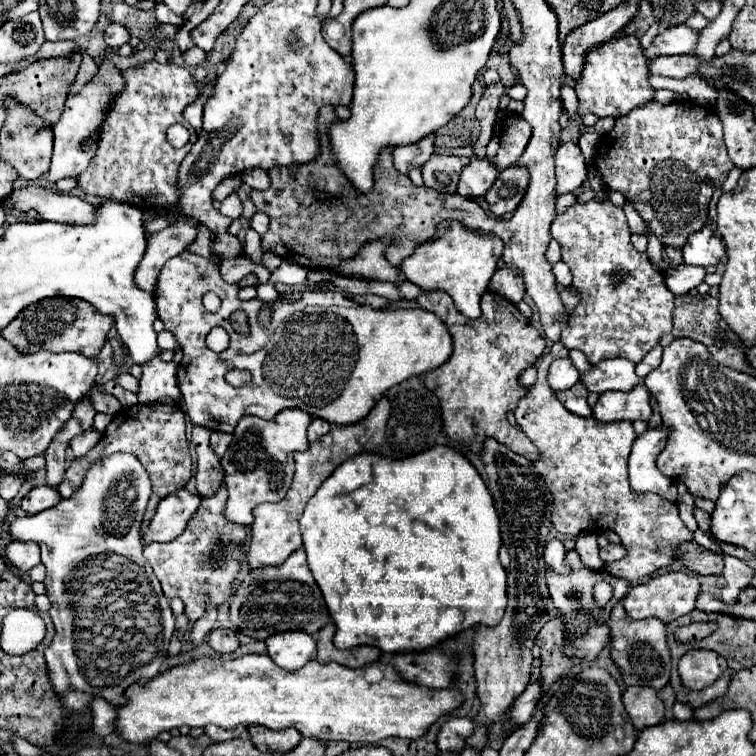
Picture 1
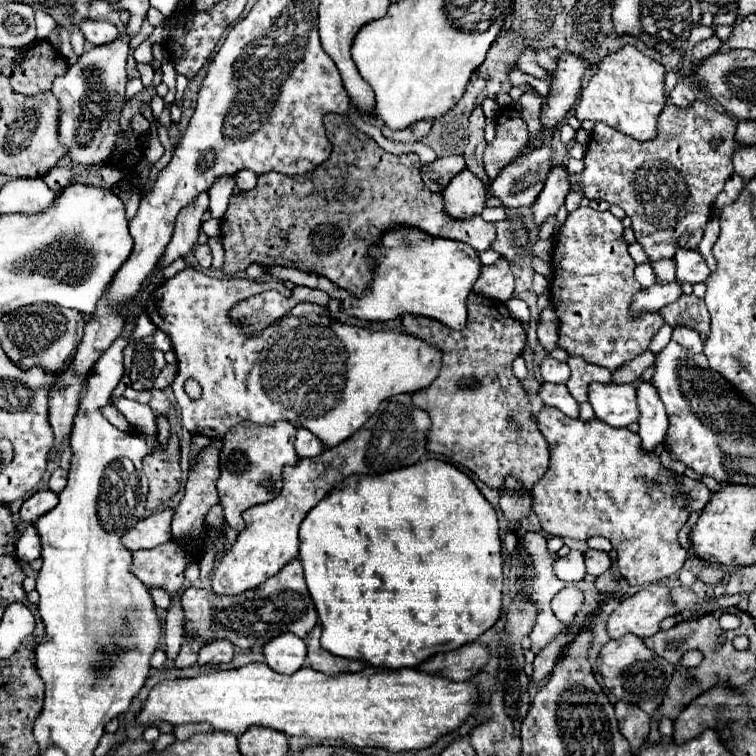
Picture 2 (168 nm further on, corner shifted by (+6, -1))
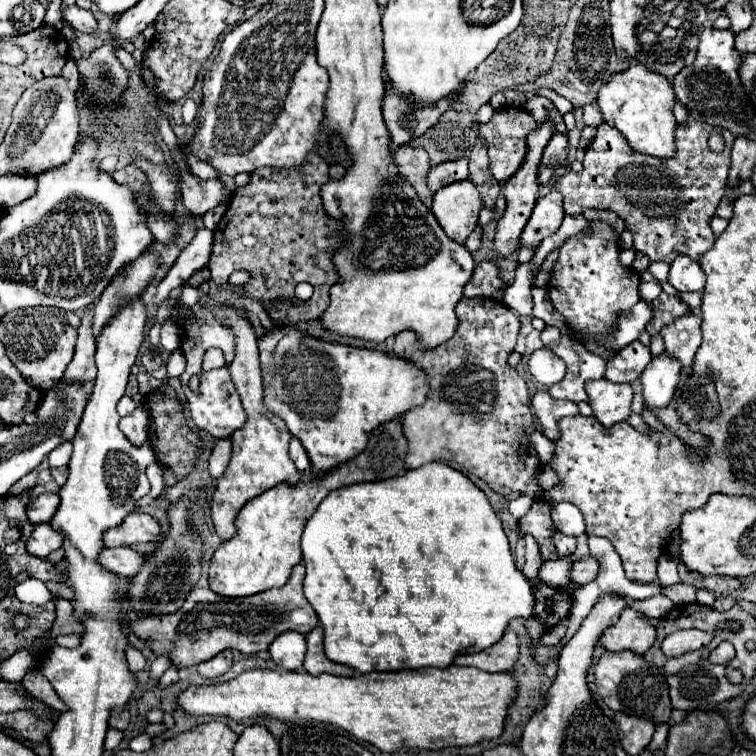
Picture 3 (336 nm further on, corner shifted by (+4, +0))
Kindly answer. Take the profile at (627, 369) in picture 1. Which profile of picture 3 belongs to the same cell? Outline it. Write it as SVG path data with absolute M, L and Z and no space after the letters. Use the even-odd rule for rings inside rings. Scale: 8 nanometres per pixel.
M562 336L550 348L556 356L560 356L566 362L566 376L558 384L554 384L548 392L554 398L562 400L574 400L574 402L588 400L584 384L586 380L604 378L606 360L588 352L580 340L572 340L568 336Z

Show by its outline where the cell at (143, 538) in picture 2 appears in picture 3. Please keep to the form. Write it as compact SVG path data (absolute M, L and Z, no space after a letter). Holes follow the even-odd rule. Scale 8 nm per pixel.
M142 512L130 514L120 526L116 526L116 528L108 530L108 534L104 534L104 544L108 548L150 544L150 542L160 542L160 540L162 540L160 522Z

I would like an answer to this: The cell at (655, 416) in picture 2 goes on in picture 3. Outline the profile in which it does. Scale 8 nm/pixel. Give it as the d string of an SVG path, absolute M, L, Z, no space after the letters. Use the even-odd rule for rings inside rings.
M666 354L652 358L652 362L642 372L640 382L644 408L650 412L666 408L680 382L680 364Z

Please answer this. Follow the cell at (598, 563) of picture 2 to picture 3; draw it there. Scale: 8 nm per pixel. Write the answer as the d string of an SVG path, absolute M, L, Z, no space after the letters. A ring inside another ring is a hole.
M582 556L574 562L574 568L572 568L572 582L578 582L578 584L588 584L596 578L600 570L600 564L596 562L596 558L592 556Z

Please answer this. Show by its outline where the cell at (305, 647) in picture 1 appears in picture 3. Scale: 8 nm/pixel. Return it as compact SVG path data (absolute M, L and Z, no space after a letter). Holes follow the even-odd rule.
M284 632L268 648L276 666L286 670L300 670L306 656L306 638L296 632Z

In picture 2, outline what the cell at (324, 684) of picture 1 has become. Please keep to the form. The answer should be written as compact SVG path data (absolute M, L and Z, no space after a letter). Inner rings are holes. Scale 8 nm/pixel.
M250 663L230 671L212 669L194 679L176 679L158 683L150 691L142 713L138 715L138 723L152 725L158 721L166 721L170 725L182 725L182 723L208 721L214 729L232 735L242 735L248 727L262 725L282 731L288 737L306 737L312 743L336 739L356 747L382 747L386 751L396 753L404 749L426 749L434 745L442 735L452 733L470 715L474 715L476 703L480 703L480 695L472 683L450 681L446 677L428 675L418 669L388 671L368 665L360 673L324 675L310 667L302 667L292 675L280 675L272 671L266 663Z

